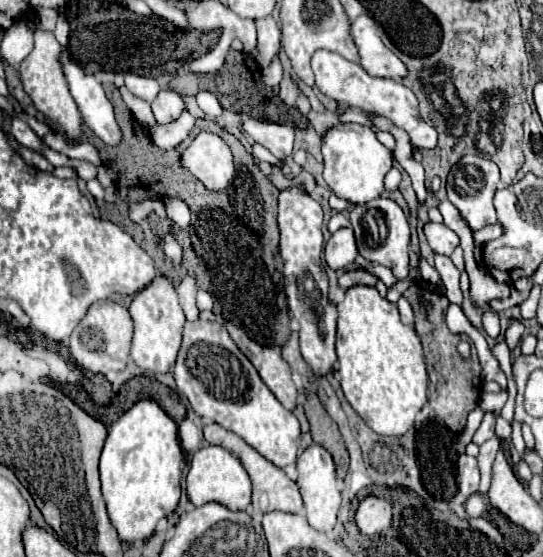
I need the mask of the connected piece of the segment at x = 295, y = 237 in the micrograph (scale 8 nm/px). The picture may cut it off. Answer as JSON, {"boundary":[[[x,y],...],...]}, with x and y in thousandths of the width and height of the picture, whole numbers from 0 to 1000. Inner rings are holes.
{"boundary":[[[536,329],[532,339],[514,346],[514,411],[517,411],[517,465],[521,465],[521,497],[525,526],[536,569],[554,580],[554,637],[573,655],[584,673],[602,673],[617,662],[617,587],[621,587],[621,555],[602,537],[602,490],[595,483],[595,375],[573,357],[554,329]]]}

